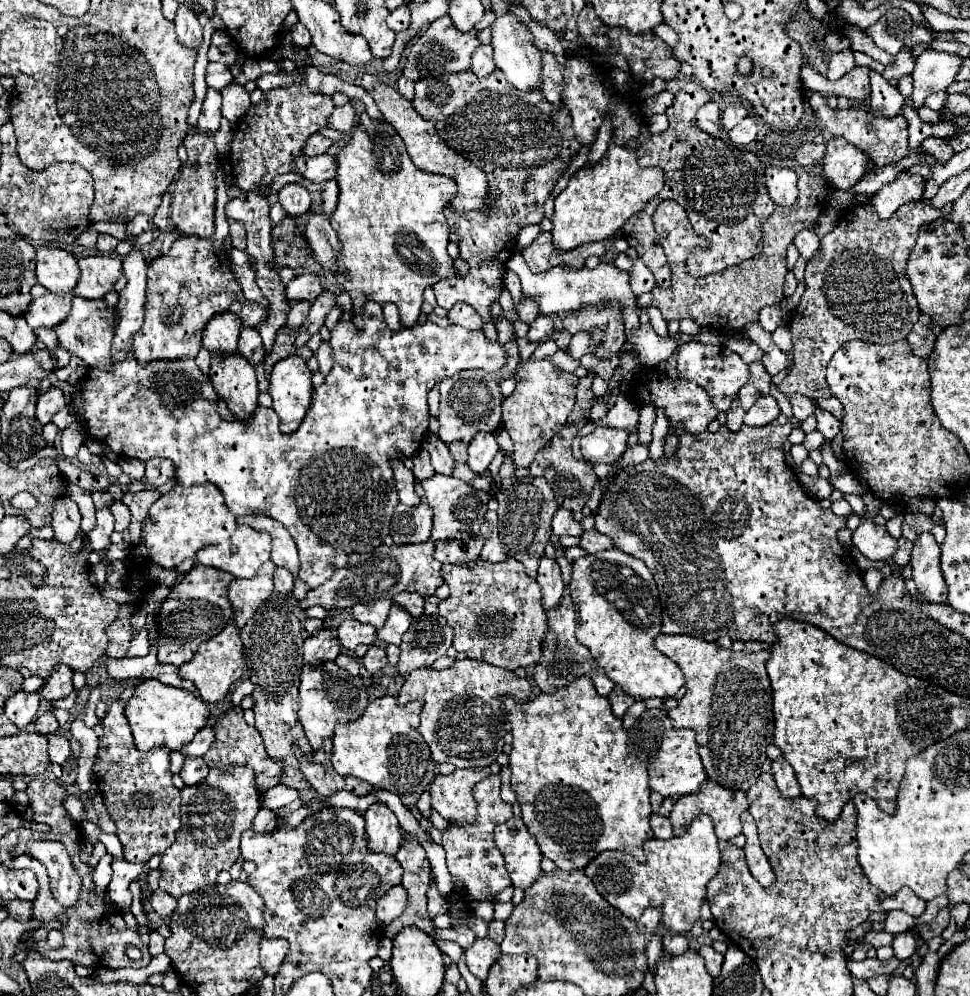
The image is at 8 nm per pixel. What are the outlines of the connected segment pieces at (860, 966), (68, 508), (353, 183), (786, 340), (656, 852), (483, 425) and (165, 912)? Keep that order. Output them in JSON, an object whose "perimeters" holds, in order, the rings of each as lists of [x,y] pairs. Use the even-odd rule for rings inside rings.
{"perimeters":[[[[866,958],[862,962],[856,962],[856,960],[848,960],[848,970],[856,976],[856,978],[870,978],[874,974],[892,974],[894,970],[898,968],[898,960],[896,958],[890,958],[886,962],[878,960],[878,958]]],[[[58,497],[52,508],[52,528],[58,542],[72,542],[80,530],[80,512],[77,504],[68,497]]],[[[364,112],[354,130],[352,140],[336,156],[340,198],[330,220],[342,242],[340,260],[350,274],[350,280],[344,278],[340,286],[352,296],[354,324],[362,324],[360,312],[368,298],[396,304],[402,326],[412,328],[418,324],[424,288],[458,276],[446,252],[450,230],[444,218],[444,208],[456,196],[456,184],[448,176],[418,170],[388,122],[372,120]]],[[[786,326],[778,327],[772,333],[772,340],[787,355],[791,369],[793,366],[793,356],[790,354],[792,349],[792,339],[788,328]]],[[[702,814],[690,824],[686,834],[674,836],[672,840],[648,840],[644,852],[646,864],[640,864],[634,856],[624,852],[604,852],[590,862],[584,872],[592,878],[602,898],[626,918],[638,920],[648,906],[654,906],[664,910],[664,926],[670,932],[690,932],[700,918],[700,906],[706,900],[706,884],[718,874],[722,864],[712,820]]],[[[508,340],[504,346],[508,350],[508,366],[500,370],[500,374],[490,374],[482,370],[464,370],[464,374],[458,374],[456,378],[448,378],[440,382],[440,440],[444,444],[452,444],[454,440],[470,442],[478,432],[494,432],[500,426],[502,420],[502,392],[500,392],[500,380],[512,378],[518,364],[520,364],[520,350],[516,346],[516,340]]],[[[158,890],[152,898],[150,898],[150,904],[152,904],[152,910],[160,916],[170,916],[176,908],[176,898],[172,898],[170,894]]]]}

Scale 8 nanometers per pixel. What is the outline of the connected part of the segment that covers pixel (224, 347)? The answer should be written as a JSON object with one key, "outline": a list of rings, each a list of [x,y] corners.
{"outline":[[[220,314],[220,318],[212,318],[204,328],[204,348],[212,356],[230,356],[238,352],[240,338],[240,320],[234,314]]]}

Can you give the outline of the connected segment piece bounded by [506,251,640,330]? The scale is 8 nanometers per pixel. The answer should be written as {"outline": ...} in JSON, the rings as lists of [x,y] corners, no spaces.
{"outline":[[[515,252],[508,260],[506,267],[513,270],[519,277],[524,298],[534,298],[538,302],[540,314],[562,314],[578,310],[580,306],[600,304],[600,302],[620,302],[620,309],[626,330],[634,330],[640,324],[635,296],[630,291],[629,274],[618,270],[614,264],[598,264],[596,268],[570,268],[570,266],[556,266],[548,272],[534,274],[526,264],[521,252]]]}

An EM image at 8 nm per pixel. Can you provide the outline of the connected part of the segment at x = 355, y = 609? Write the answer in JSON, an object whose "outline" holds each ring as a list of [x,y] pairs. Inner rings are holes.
{"outline":[[[392,600],[356,604],[356,606],[352,606],[352,616],[354,616],[354,620],[358,620],[362,624],[372,624],[372,626],[380,628],[380,626],[384,626],[384,622],[388,618],[390,606],[392,606]]]}

